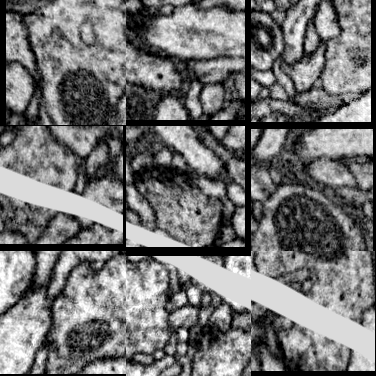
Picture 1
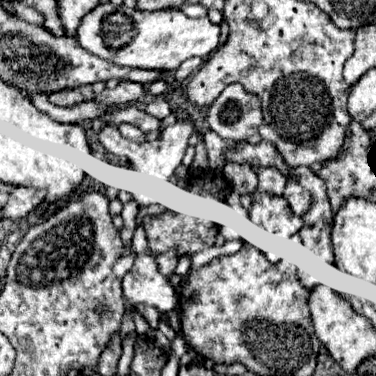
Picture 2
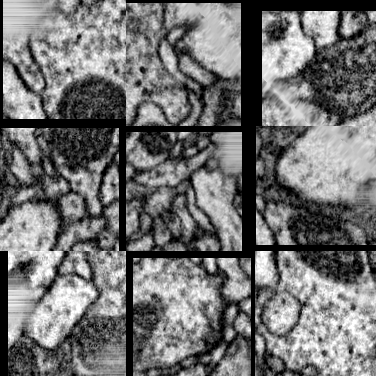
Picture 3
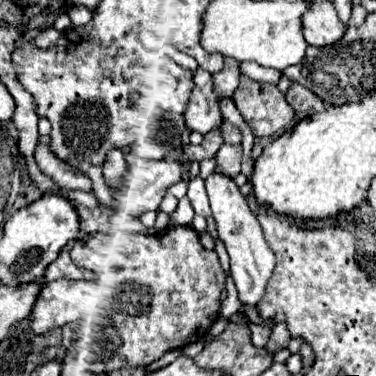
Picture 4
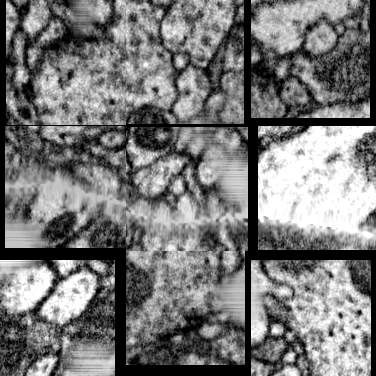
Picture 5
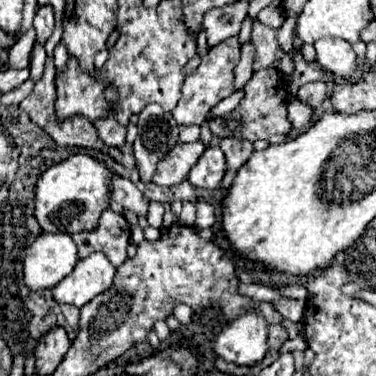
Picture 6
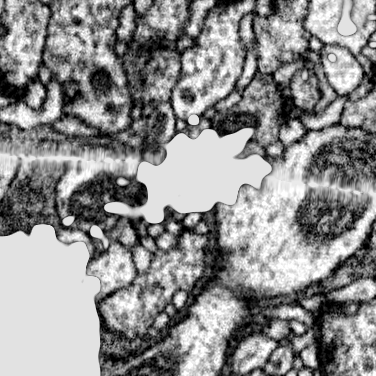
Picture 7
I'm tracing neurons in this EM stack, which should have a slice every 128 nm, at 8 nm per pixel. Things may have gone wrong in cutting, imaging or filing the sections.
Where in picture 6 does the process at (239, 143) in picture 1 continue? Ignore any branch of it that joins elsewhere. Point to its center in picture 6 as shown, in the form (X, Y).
(210, 169)

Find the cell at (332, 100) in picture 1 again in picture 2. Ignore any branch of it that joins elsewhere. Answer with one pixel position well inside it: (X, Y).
(73, 97)

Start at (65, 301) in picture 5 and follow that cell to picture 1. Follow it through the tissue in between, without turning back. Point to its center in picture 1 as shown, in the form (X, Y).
(17, 335)

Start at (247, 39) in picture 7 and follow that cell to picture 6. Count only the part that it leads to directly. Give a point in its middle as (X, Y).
(244, 69)

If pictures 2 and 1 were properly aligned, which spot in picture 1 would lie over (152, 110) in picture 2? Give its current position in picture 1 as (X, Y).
(221, 111)

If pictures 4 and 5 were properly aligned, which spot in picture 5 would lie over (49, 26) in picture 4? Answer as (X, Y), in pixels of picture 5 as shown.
(52, 11)

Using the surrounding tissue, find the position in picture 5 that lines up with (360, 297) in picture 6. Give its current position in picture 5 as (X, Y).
(359, 304)

